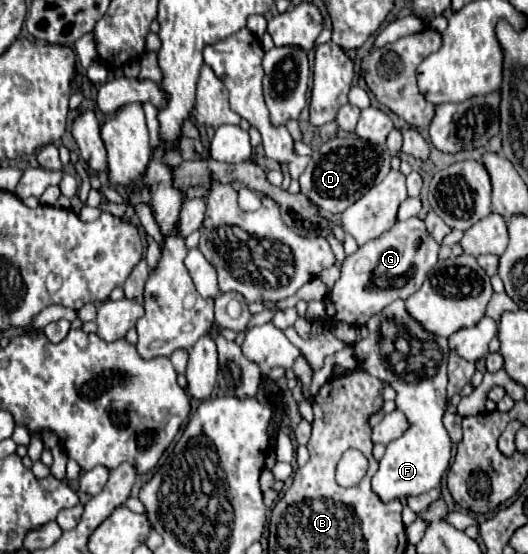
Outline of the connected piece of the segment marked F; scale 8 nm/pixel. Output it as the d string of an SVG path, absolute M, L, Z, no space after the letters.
M402 300L390 304L388 310L384 308L382 314L376 316L376 322L372 318L368 330L370 336L354 344L356 360L368 374L388 382L396 390L396 408L402 410L410 422L410 428L386 446L386 454L378 462L378 472L372 476L372 492L382 502L404 502L410 496L436 488L450 462L452 442L442 426L448 384L448 340L426 332L412 320Z

